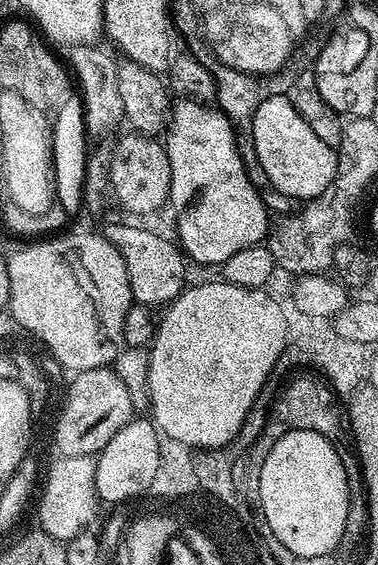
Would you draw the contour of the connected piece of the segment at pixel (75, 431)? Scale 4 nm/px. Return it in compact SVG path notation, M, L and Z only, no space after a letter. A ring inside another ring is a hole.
M109 366L77 372L73 376L58 424L54 427L54 443L62 455L93 455L99 451L135 418L136 410L129 396L128 386Z

